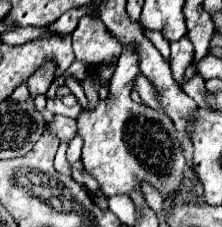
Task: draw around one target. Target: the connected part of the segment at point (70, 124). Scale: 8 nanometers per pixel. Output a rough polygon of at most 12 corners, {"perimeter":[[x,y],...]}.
{"perimeter":[[62,115],[46,121],[60,143],[76,137],[76,121]]}

